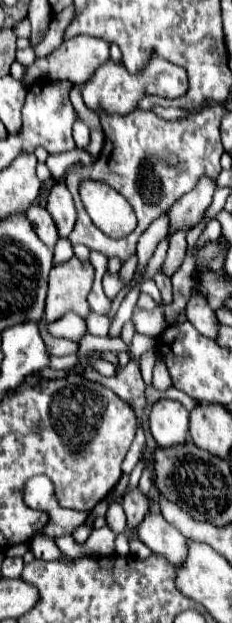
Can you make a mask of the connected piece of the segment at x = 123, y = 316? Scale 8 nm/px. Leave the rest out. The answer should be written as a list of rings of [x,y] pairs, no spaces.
[[[137,285],[135,289],[131,289],[131,291],[127,293],[127,297],[121,301],[121,307],[119,307],[117,315],[115,315],[113,321],[111,321],[109,337],[121,337],[121,329],[123,329],[123,325],[131,319],[133,309],[135,309],[135,303],[137,303],[137,297],[139,297],[139,285]]]

